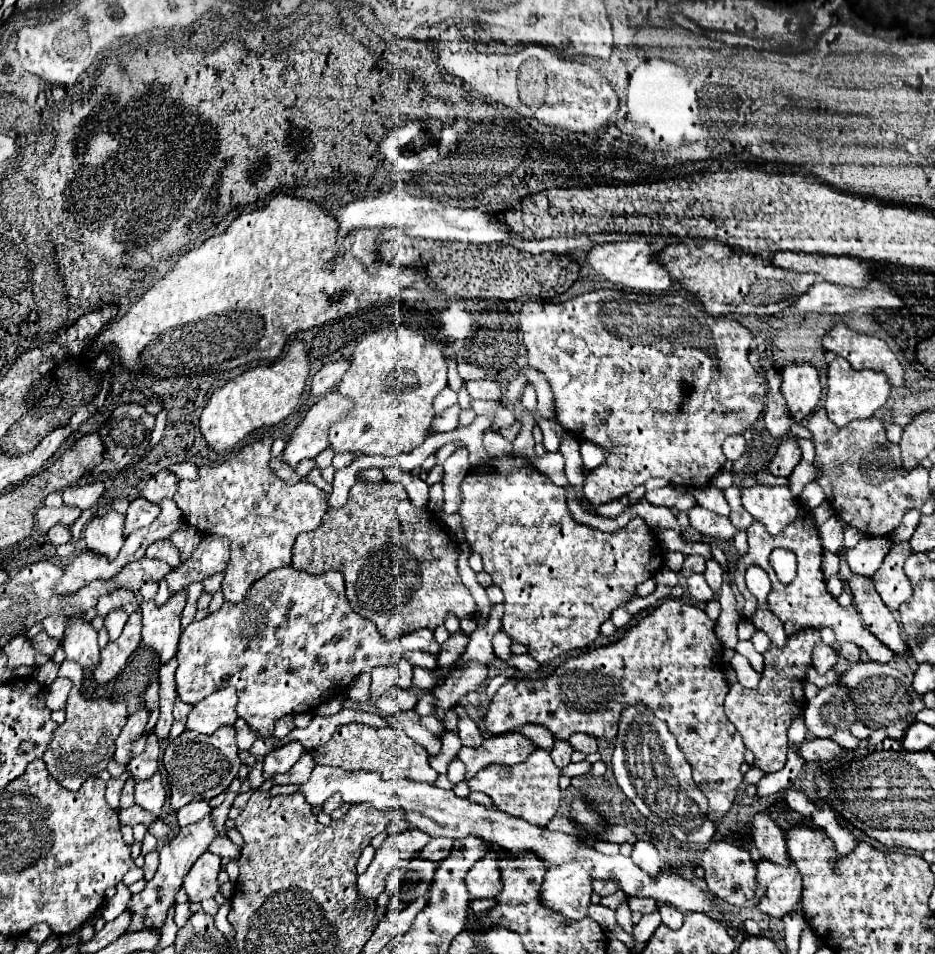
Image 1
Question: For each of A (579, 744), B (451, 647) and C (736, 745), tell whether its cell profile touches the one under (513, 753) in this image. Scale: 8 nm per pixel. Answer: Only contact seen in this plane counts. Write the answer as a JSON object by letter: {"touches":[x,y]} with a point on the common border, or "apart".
{"A":"apart","B":"apart","C":{"touches":[504,733]}}

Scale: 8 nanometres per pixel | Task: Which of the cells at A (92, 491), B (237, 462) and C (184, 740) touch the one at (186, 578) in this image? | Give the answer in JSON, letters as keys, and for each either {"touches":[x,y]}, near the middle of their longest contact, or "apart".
{"A":"apart","B":{"touches":[228,543]},"C":"apart"}

